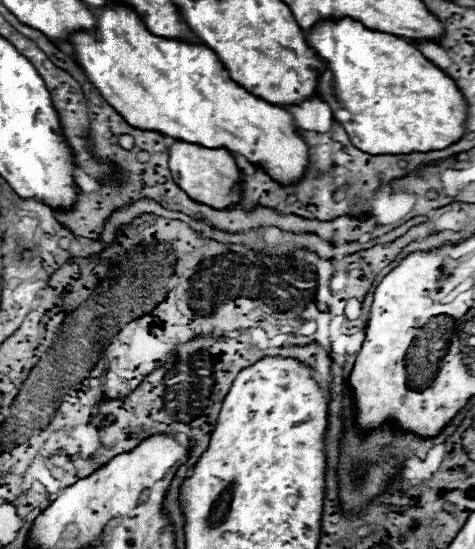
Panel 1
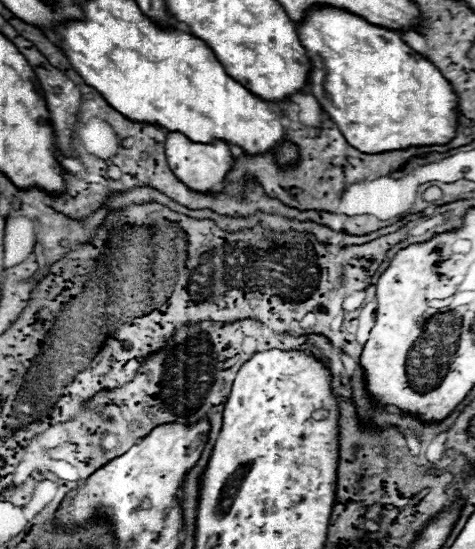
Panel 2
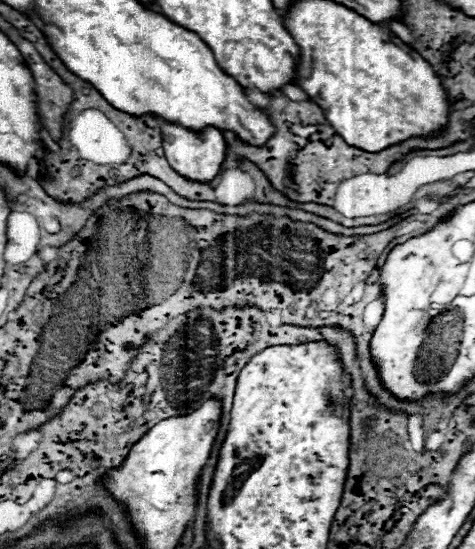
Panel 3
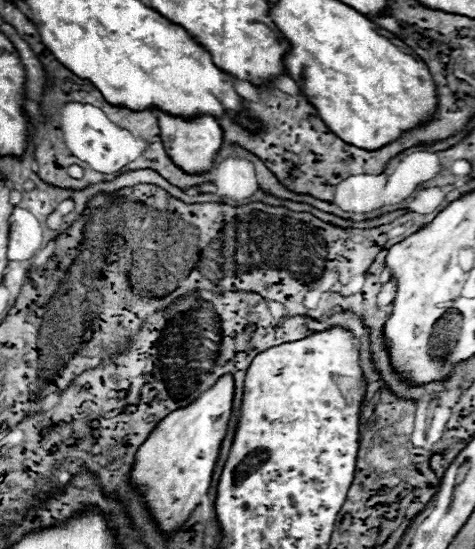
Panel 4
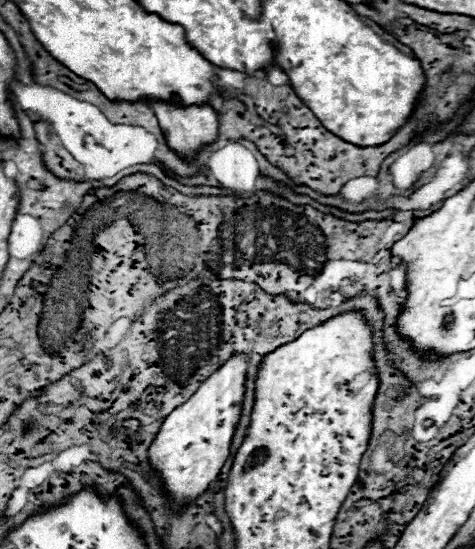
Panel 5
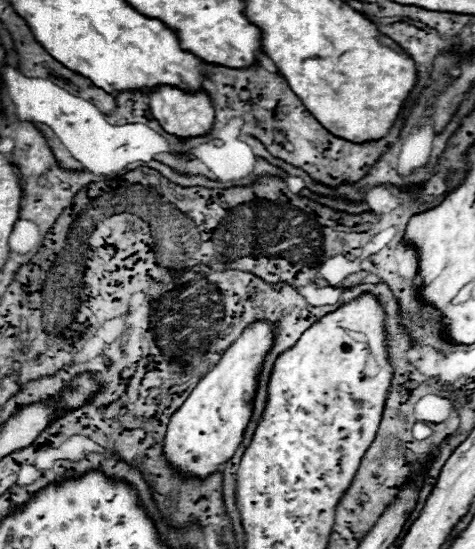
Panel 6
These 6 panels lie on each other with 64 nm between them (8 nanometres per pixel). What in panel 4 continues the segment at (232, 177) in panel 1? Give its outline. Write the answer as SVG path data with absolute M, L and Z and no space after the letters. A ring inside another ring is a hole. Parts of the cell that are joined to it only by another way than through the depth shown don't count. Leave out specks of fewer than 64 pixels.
M156 110L156 114L160 118L160 136L162 136L162 142L164 142L164 150L170 156L170 160L186 174L204 174L204 172L208 172L214 164L216 152L224 144L220 124L212 116L204 116L200 120L186 122L178 116L170 116L170 114L164 114L160 110Z

